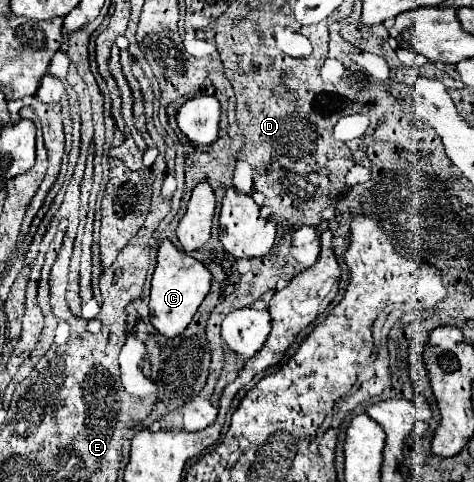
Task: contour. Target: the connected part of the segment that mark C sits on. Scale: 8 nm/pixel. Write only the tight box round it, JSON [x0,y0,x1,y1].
[149,239,213,337]

